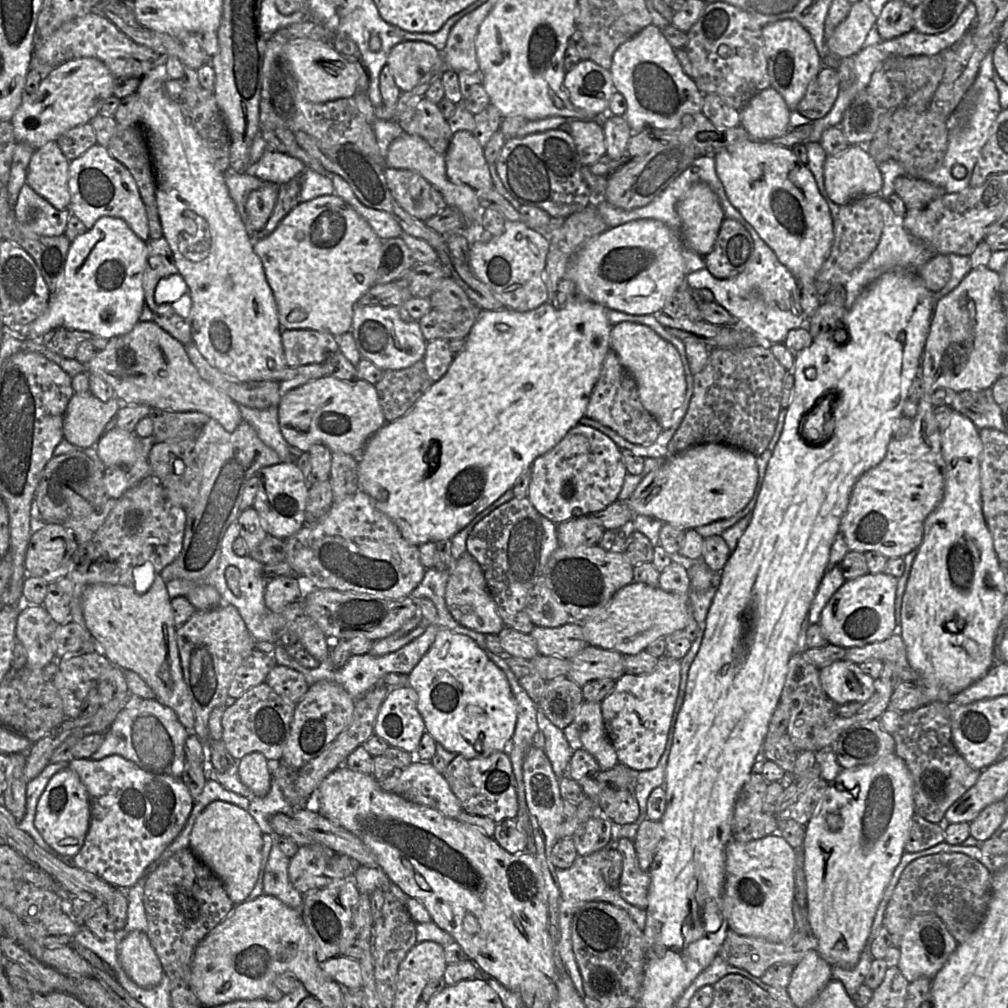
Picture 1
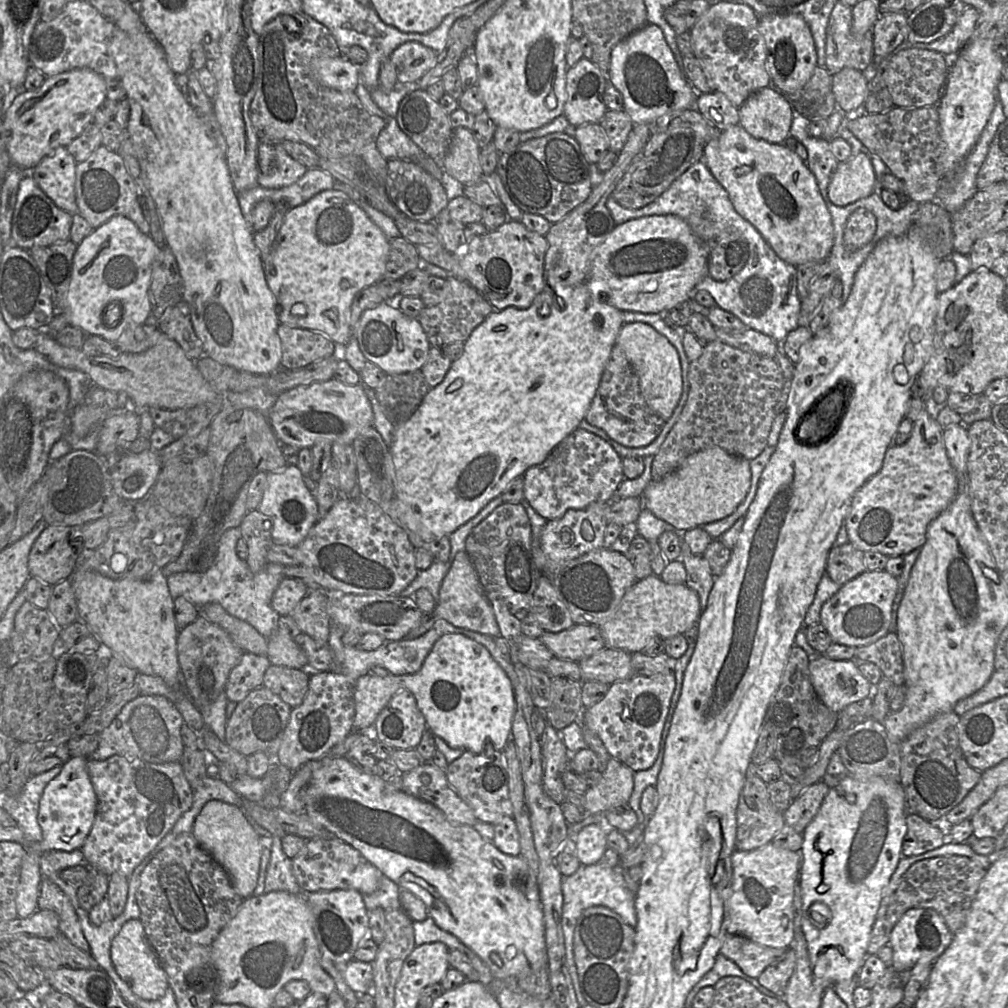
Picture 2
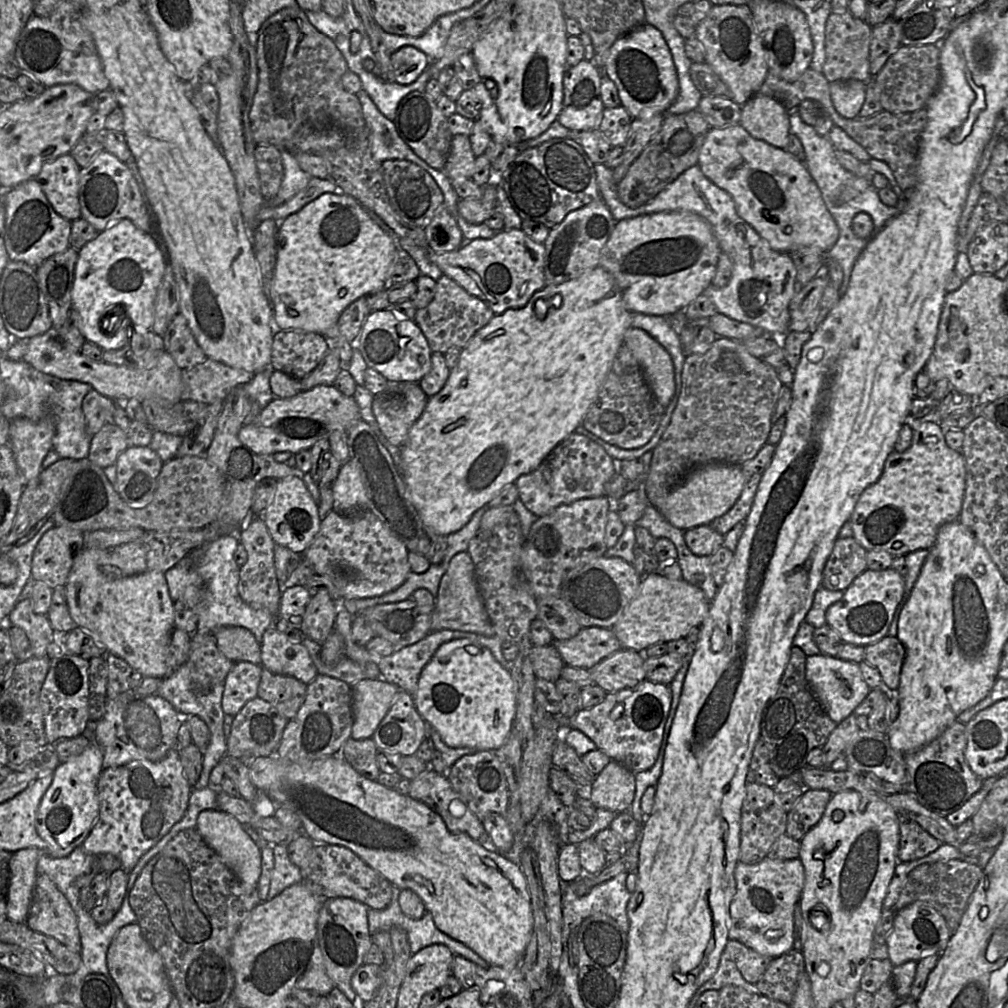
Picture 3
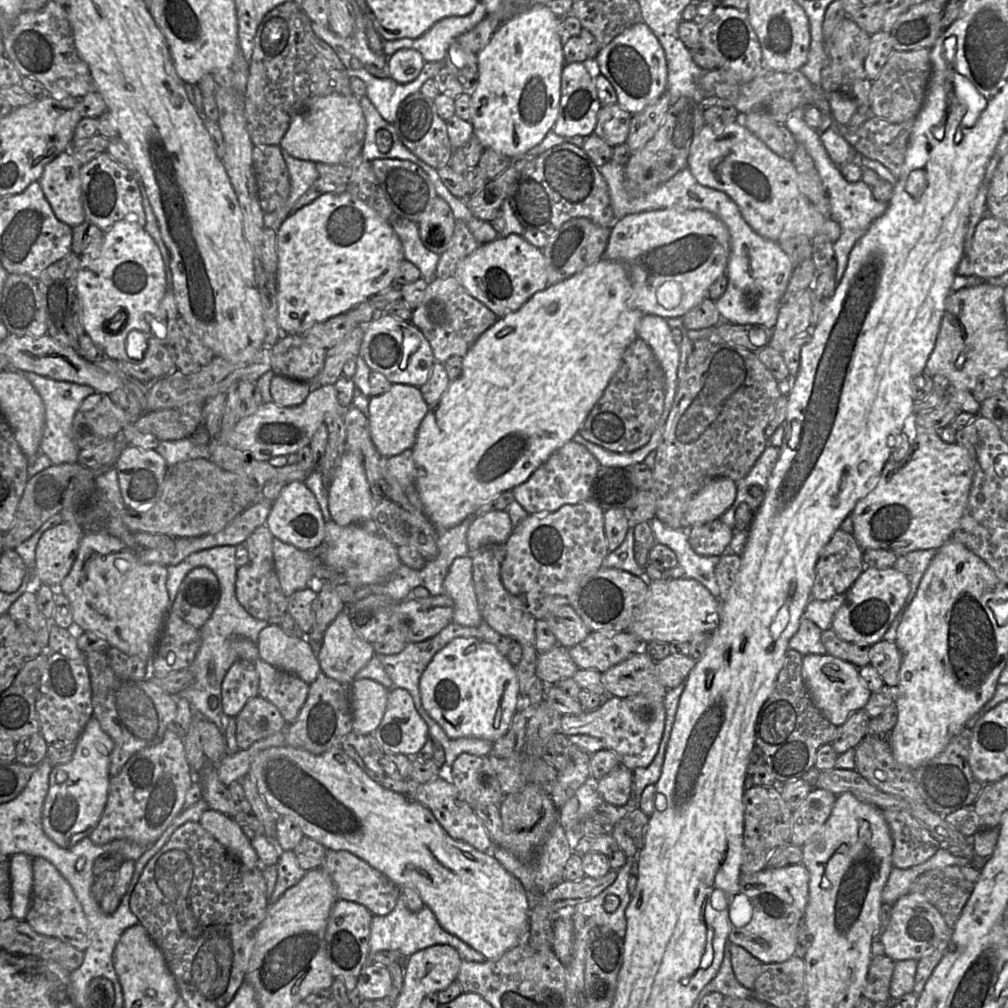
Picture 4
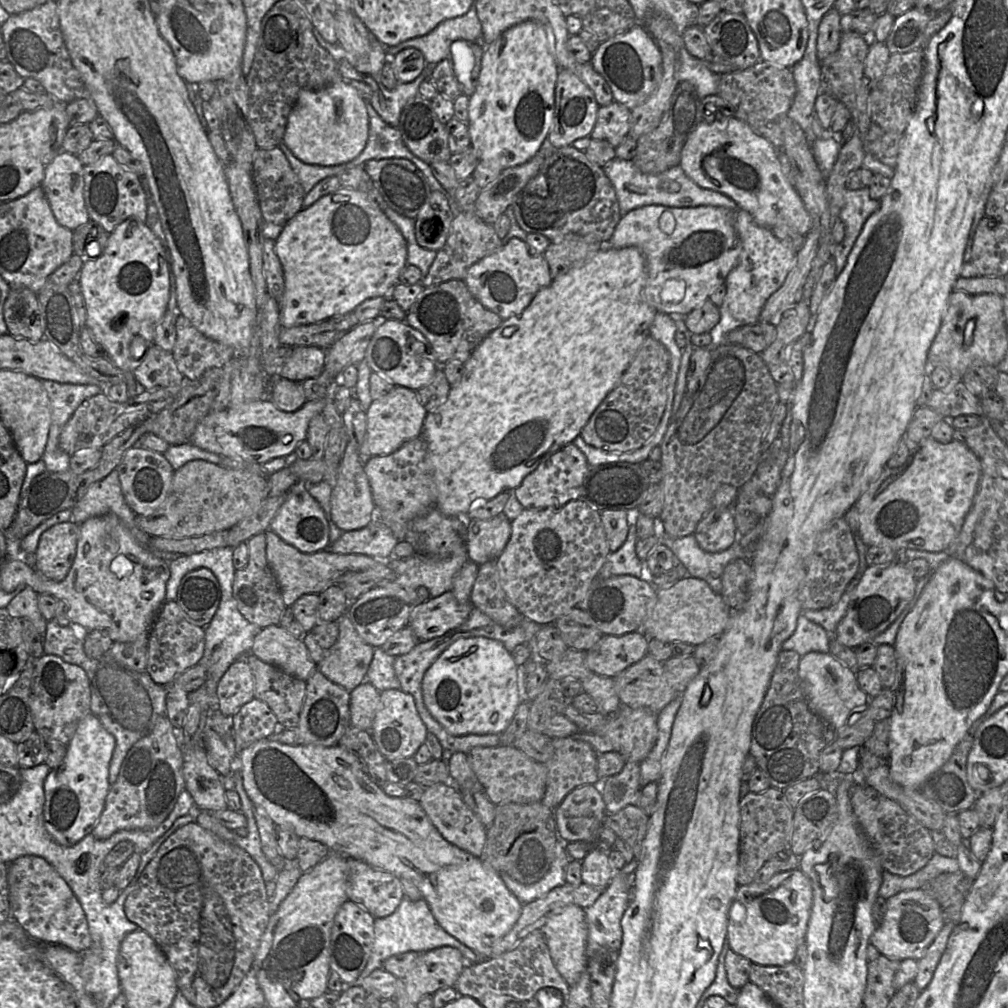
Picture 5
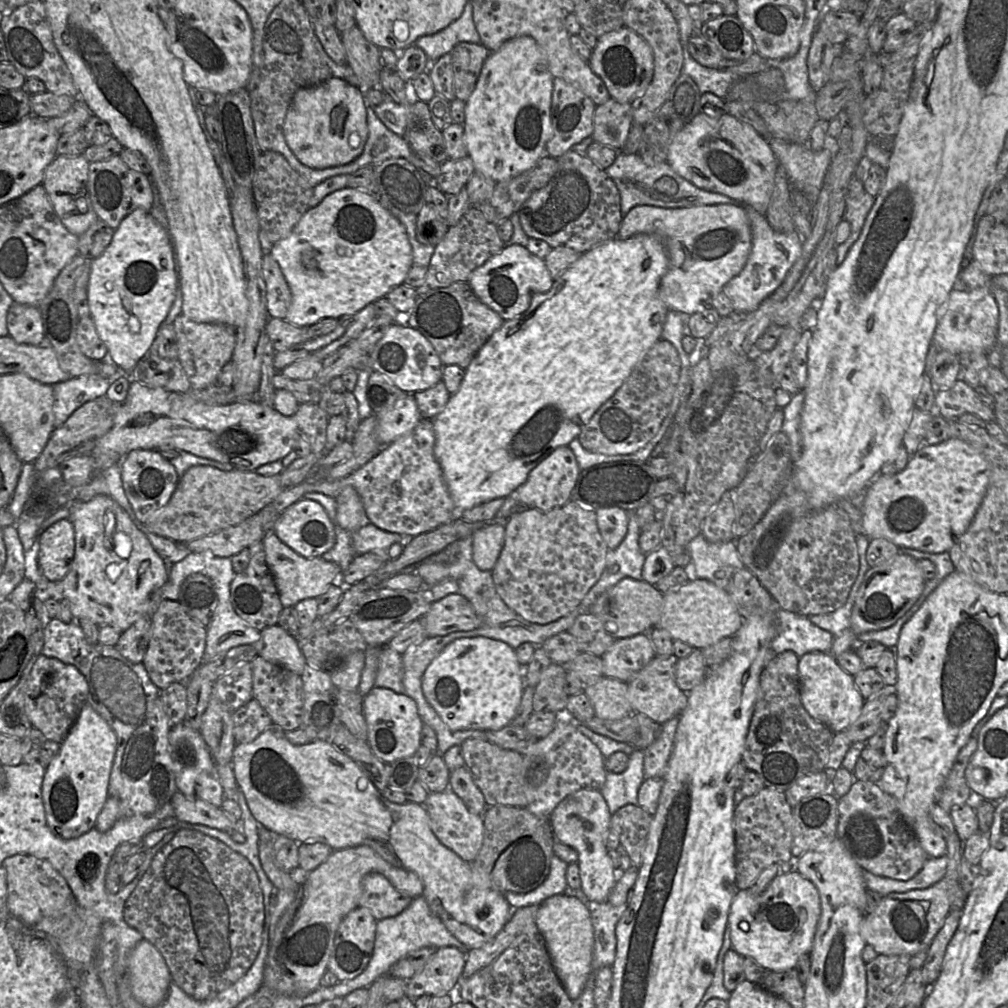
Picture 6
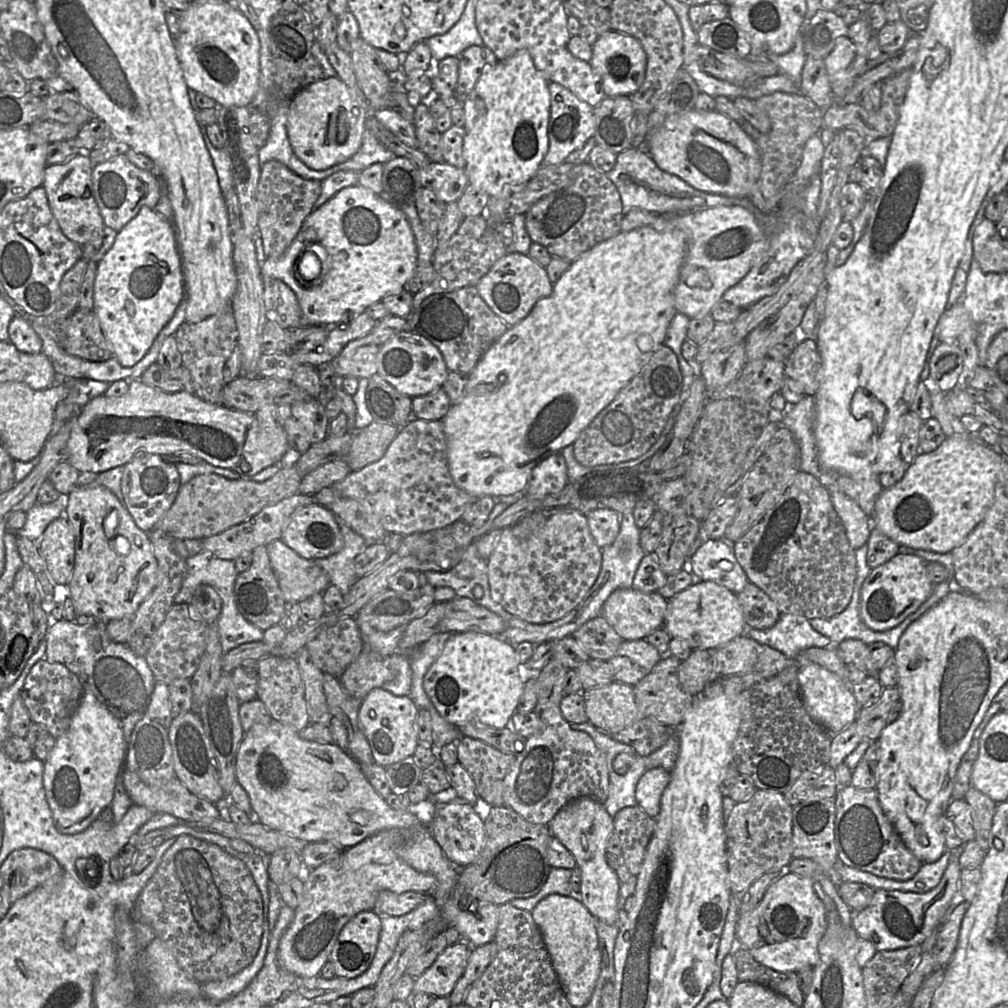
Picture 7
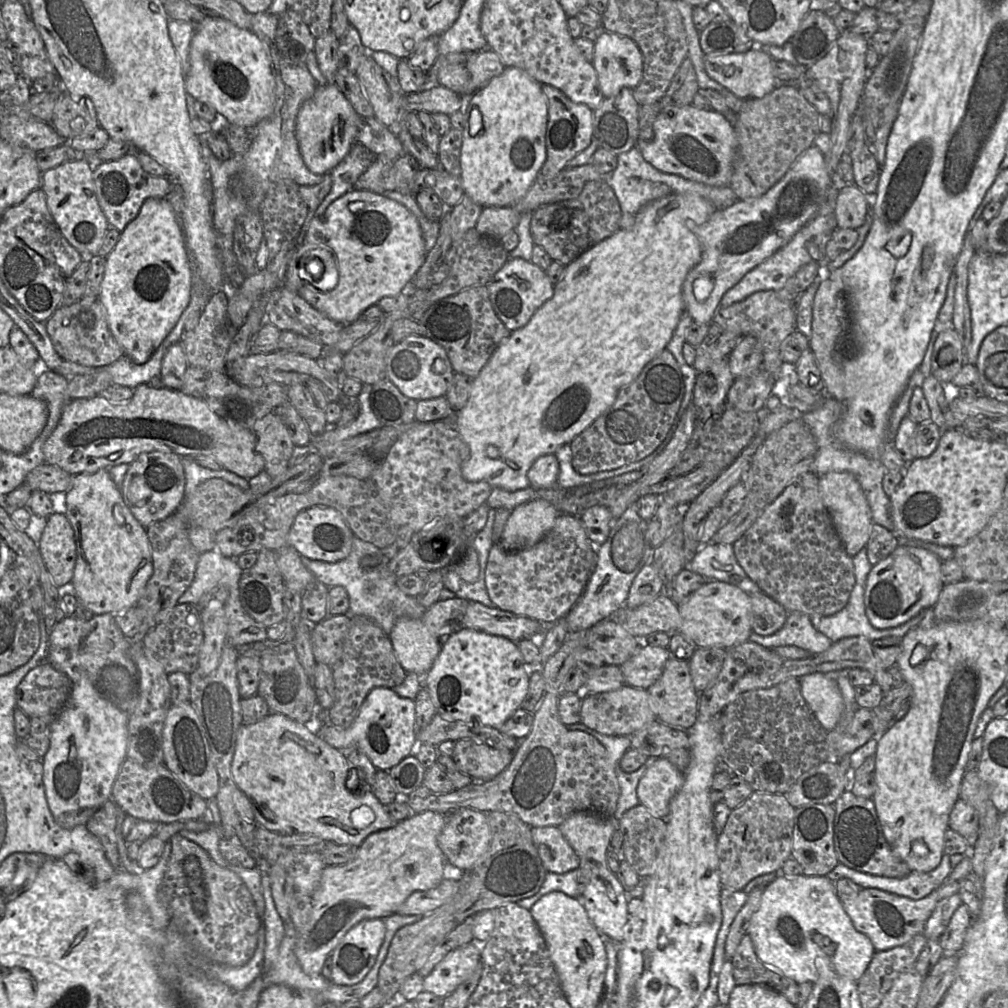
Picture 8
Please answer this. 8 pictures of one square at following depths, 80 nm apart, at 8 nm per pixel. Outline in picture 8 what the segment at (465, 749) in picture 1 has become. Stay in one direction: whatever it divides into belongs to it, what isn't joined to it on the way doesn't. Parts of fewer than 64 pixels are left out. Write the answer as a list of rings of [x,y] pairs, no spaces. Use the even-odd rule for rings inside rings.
[[[461,627],[451,633],[441,647],[433,666],[422,676],[436,711],[447,720],[477,722],[499,730],[505,721],[521,707],[529,689],[531,668],[525,663],[518,643],[508,638]]]

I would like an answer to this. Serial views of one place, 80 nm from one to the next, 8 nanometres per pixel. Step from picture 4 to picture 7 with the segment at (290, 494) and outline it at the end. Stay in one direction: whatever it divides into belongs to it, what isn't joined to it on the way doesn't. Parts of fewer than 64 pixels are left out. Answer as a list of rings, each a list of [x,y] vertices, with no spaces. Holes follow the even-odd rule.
[[[317,503],[301,507],[292,514],[281,540],[308,560],[336,554],[344,545],[336,516]]]

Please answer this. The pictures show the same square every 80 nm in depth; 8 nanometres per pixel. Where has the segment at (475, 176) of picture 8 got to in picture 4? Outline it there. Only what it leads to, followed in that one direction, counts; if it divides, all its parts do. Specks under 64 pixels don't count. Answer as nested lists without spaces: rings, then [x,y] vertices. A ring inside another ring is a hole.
[[[533,5],[502,23],[489,43],[477,53],[479,82],[471,94],[471,120],[473,133],[485,148],[515,159],[537,146],[553,129],[561,99],[561,73],[565,65],[563,45],[565,36],[563,19],[548,6]]]

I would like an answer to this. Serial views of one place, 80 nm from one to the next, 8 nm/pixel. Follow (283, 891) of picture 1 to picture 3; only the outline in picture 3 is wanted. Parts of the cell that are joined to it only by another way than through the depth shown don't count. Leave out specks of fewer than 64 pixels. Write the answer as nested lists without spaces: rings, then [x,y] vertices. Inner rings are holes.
[[[284,843],[276,844],[273,854],[274,868],[267,900],[272,900],[284,889],[302,881],[301,870],[289,859],[288,849]]]

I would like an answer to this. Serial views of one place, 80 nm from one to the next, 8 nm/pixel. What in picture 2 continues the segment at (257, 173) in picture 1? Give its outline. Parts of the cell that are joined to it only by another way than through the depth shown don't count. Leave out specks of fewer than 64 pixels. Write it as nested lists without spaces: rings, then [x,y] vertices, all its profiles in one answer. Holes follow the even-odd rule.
[[[275,145],[274,167],[269,174],[259,173],[258,184],[265,188],[282,188],[298,181],[307,168],[294,160],[282,147]]]

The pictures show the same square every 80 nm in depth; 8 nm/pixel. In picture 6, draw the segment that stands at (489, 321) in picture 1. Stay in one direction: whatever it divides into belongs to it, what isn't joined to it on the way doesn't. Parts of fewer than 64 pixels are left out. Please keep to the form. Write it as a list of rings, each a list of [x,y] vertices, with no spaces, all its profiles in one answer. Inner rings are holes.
[[[637,234],[627,239],[618,237],[609,239],[583,253],[554,280],[549,291],[533,296],[526,312],[514,319],[505,320],[503,325],[493,333],[465,369],[465,376],[459,390],[451,395],[443,411],[432,419],[436,434],[434,454],[459,512],[495,498],[506,498],[511,495],[527,480],[530,471],[553,450],[568,445],[578,437],[594,413],[613,396],[646,352],[658,339],[662,339],[663,324],[669,309],[660,298],[659,287],[668,267],[669,260],[665,244],[655,235]]]

